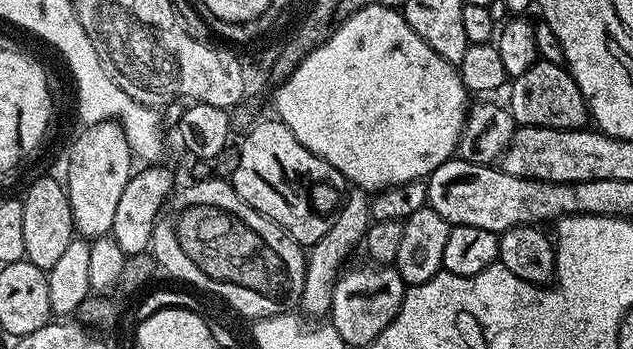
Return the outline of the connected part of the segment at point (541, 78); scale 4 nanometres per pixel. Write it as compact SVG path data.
M537 61L522 73L522 77L511 80L511 87L506 106L517 125L575 131L589 122L588 102L584 94L578 89L572 74L559 63Z

